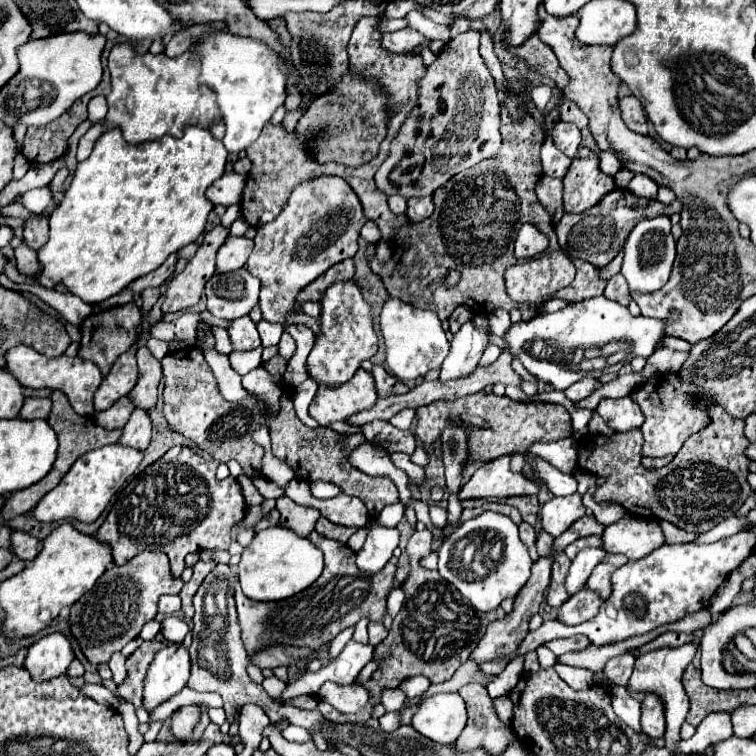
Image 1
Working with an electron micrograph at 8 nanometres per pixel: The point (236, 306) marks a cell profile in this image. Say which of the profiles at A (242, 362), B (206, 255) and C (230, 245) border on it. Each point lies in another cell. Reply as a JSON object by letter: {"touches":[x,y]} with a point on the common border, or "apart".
{"A":"apart","B":{"touches":[206,283]},"C":{"touches":[230,271]}}

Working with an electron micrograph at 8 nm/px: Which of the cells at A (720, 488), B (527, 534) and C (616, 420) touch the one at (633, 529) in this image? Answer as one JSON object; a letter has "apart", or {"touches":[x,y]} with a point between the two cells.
{"A":{"touches":[642,515]},"B":"apart","C":"apart"}

